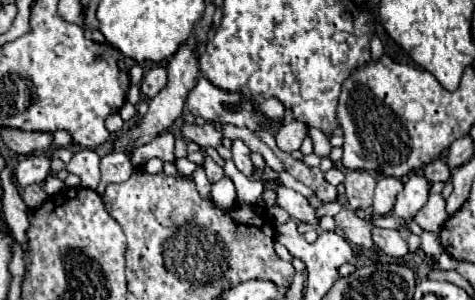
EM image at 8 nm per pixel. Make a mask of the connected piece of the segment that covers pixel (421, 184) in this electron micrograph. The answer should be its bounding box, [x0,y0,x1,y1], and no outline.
[393,171,431,219]

